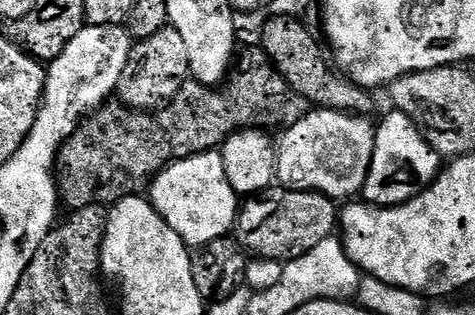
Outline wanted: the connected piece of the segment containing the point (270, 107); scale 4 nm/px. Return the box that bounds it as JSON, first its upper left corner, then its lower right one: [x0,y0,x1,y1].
[56,45,312,211]

